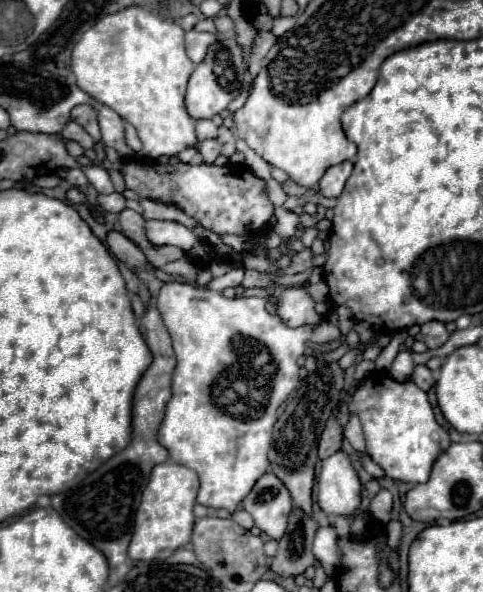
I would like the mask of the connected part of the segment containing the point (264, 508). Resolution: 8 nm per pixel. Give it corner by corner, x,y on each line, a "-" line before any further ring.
264,473
252,491
242,501
242,507
252,515
254,525
270,539
282,539
286,533
292,499
284,483
274,473

